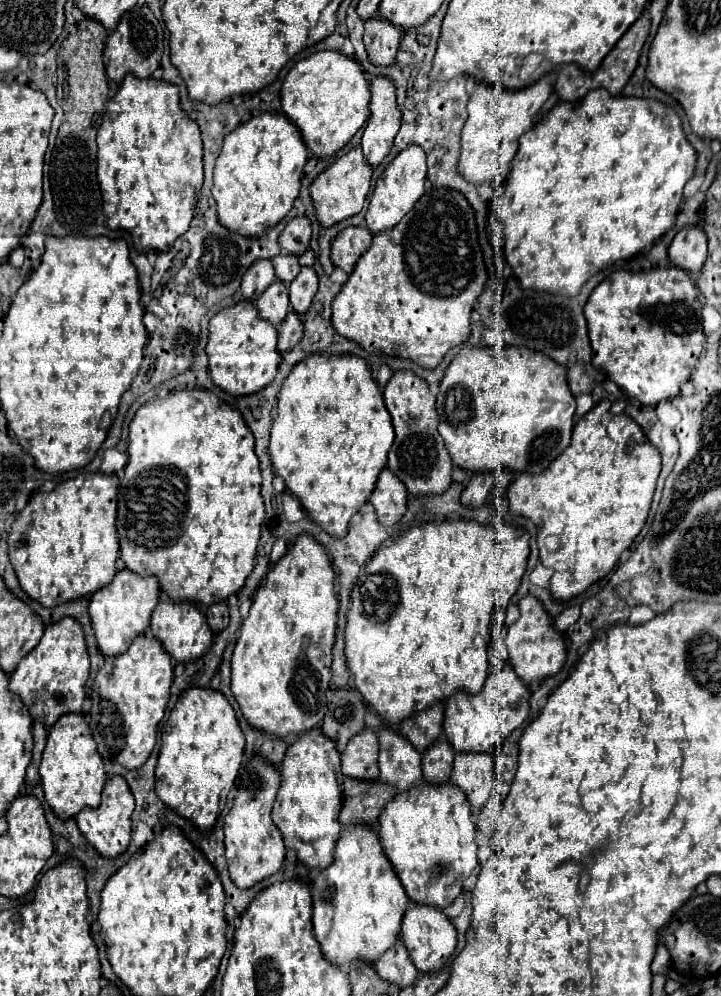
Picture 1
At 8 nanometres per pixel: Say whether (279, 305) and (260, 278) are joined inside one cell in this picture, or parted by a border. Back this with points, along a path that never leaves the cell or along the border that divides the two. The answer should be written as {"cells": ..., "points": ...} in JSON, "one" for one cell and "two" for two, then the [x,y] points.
{"cells":"two","points":[[255,303],[261,297],[261,294],[263,294],[263,292],[265,292],[265,290],[271,284],[273,284],[273,282],[275,282],[276,279]]}

